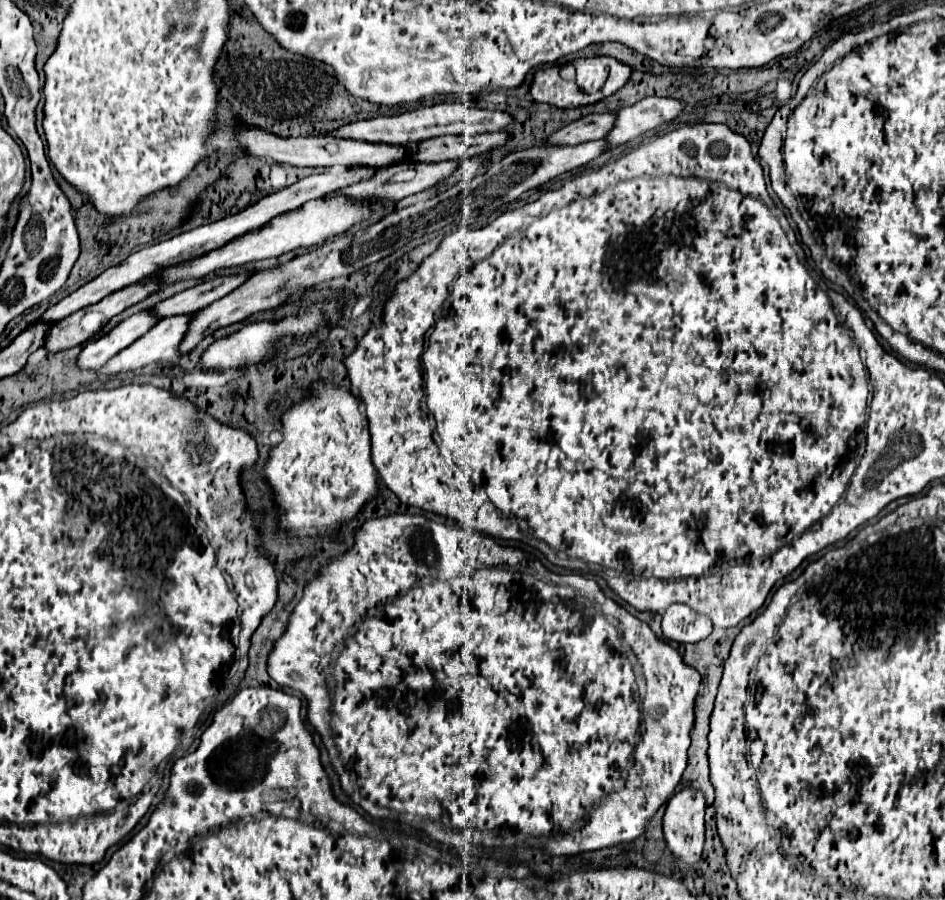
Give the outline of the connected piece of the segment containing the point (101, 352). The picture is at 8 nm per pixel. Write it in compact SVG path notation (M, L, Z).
M153 310L133 314L131 318L115 326L109 334L85 344L85 348L79 354L79 368L101 368L103 364L107 364L109 358L113 358L123 348L131 346L137 338L147 334L147 330L151 330L159 320L161 316Z

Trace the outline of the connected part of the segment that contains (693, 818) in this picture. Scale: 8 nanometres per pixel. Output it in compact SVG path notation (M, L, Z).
M697 788L675 792L663 816L663 832L669 850L683 862L695 864L705 842L705 794Z

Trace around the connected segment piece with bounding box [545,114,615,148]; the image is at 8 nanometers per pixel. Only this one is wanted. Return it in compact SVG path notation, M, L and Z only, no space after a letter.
M589 114L587 118L581 118L579 122L571 122L563 126L563 130L553 132L545 138L545 144L551 146L577 146L591 140L601 140L607 130L611 130L615 122L615 114Z

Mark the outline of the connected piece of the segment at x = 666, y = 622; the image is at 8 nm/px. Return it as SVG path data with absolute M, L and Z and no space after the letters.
M669 606L663 614L663 634L667 640L693 644L705 640L713 630L713 622L705 614L697 614L689 606Z

